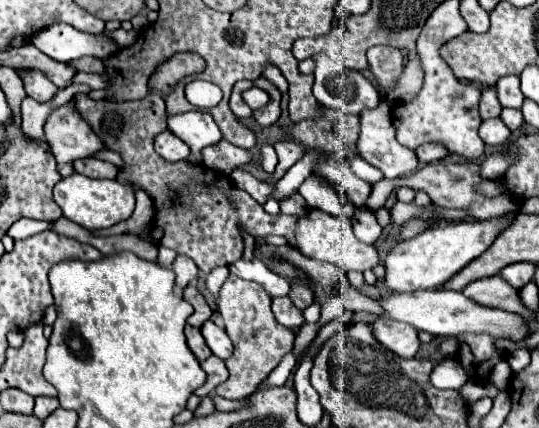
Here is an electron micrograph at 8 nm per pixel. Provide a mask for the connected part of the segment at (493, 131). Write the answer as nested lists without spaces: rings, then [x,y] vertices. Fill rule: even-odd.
[[[490,118],[480,124],[480,138],[488,146],[502,146],[510,136],[510,130],[500,118]]]

